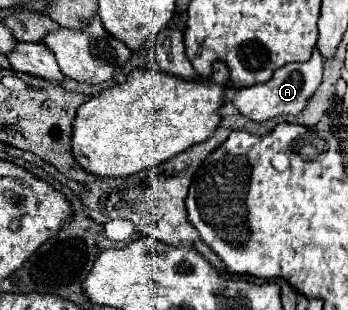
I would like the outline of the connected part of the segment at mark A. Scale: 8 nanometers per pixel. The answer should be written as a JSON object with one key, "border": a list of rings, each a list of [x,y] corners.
{"border":[[[318,50],[312,52],[312,58],[308,62],[292,62],[286,64],[282,68],[278,68],[278,72],[274,72],[274,76],[264,82],[264,84],[254,84],[248,88],[238,90],[238,94],[234,96],[234,106],[238,108],[238,112],[254,122],[266,122],[272,120],[276,116],[284,116],[284,114],[300,114],[308,100],[312,98],[312,94],[316,92],[316,88],[322,82],[322,56]]]}

